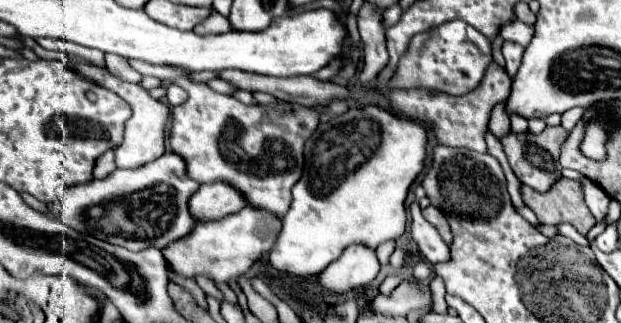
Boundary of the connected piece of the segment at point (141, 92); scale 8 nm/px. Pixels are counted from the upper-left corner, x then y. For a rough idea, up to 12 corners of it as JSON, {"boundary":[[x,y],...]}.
{"boundary":[[16,36],[43,59],[60,60],[114,90],[132,106],[118,168],[138,168],[164,154],[170,106],[107,68],[73,63]]}

